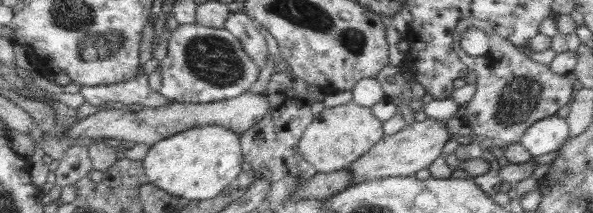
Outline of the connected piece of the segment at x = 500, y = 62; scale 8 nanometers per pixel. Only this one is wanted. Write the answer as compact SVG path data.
M487 23L481 26L481 36L476 39L476 44L474 53L463 47L456 53L461 61L465 61L468 71L473 71L476 82L473 96L467 103L463 103L467 127L473 130L471 143L460 145L454 155L461 162L477 158L487 160L492 163L492 167L477 177L471 177L463 169L457 168L452 171L450 178L469 180L482 193L491 197L499 192L502 181L497 176L498 167L487 148L495 146L503 149L509 143L518 143L529 125L555 114L559 107L572 99L574 90L571 76L557 74L549 70L549 66L531 60L520 48L499 37Z

